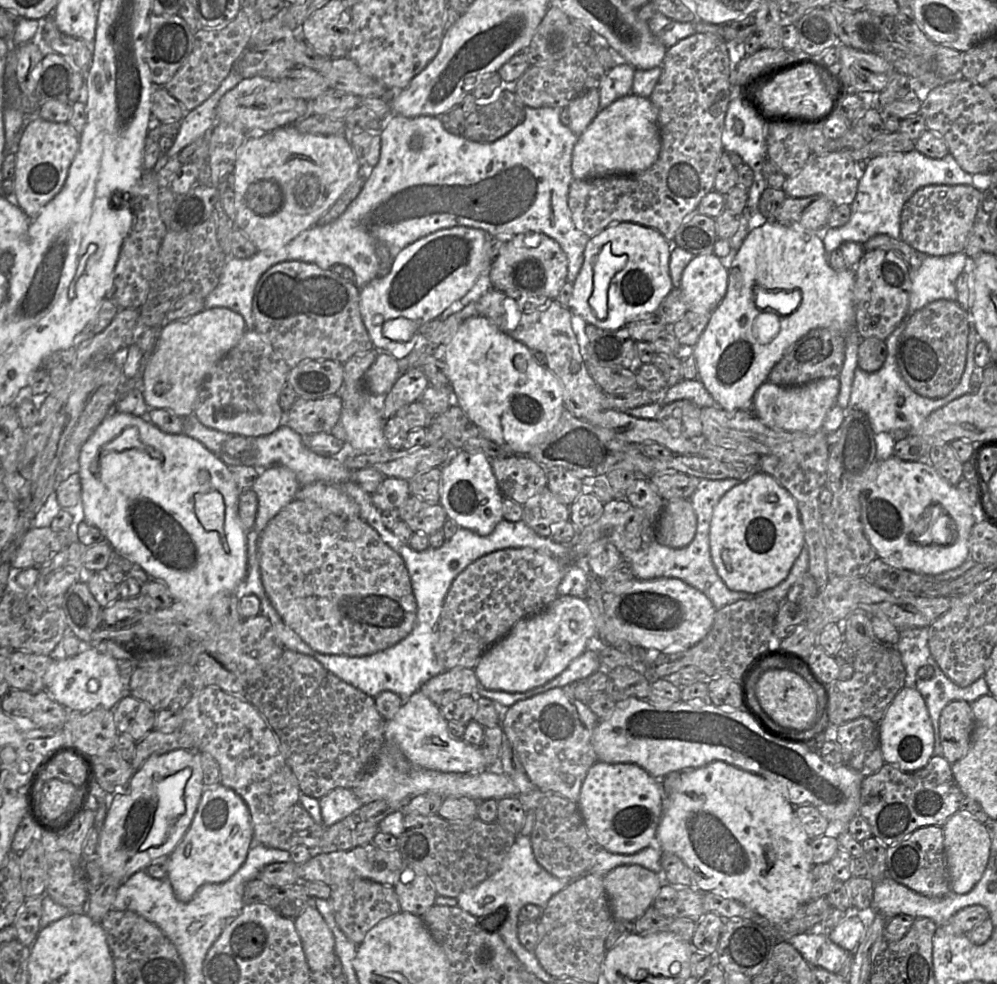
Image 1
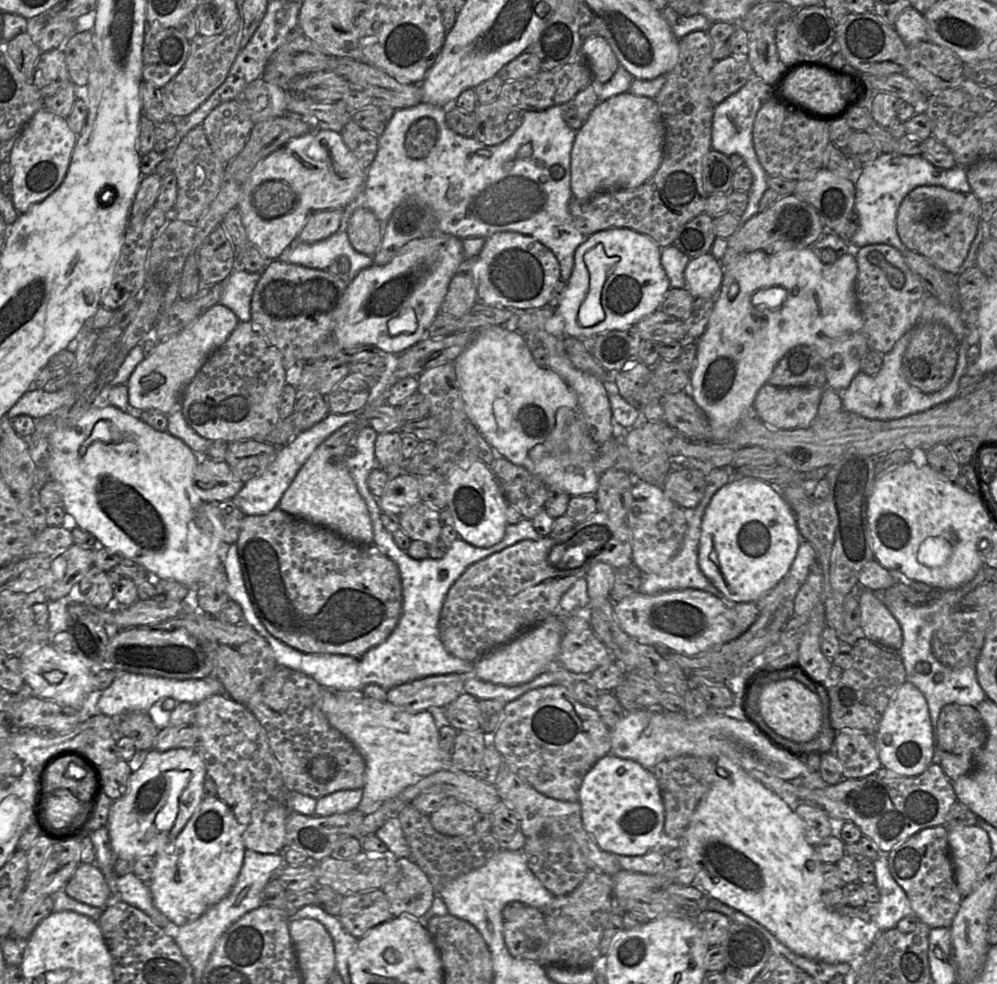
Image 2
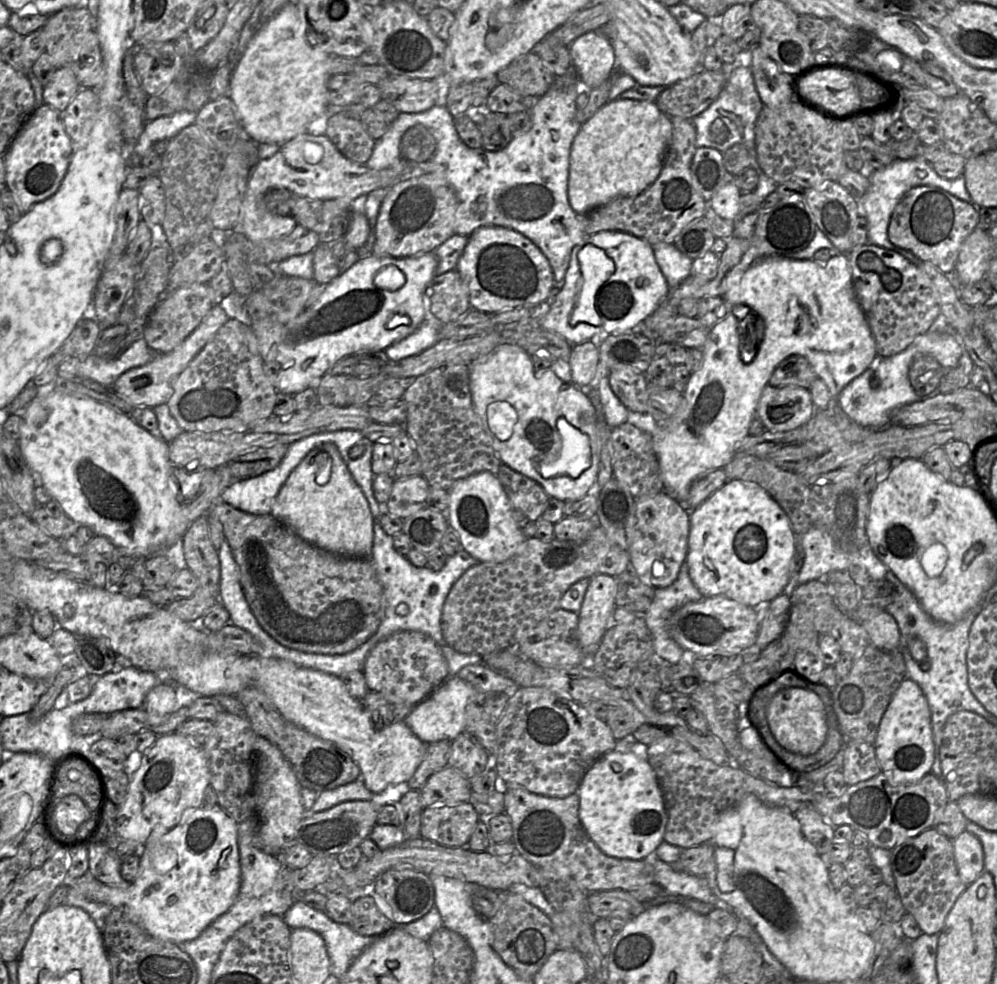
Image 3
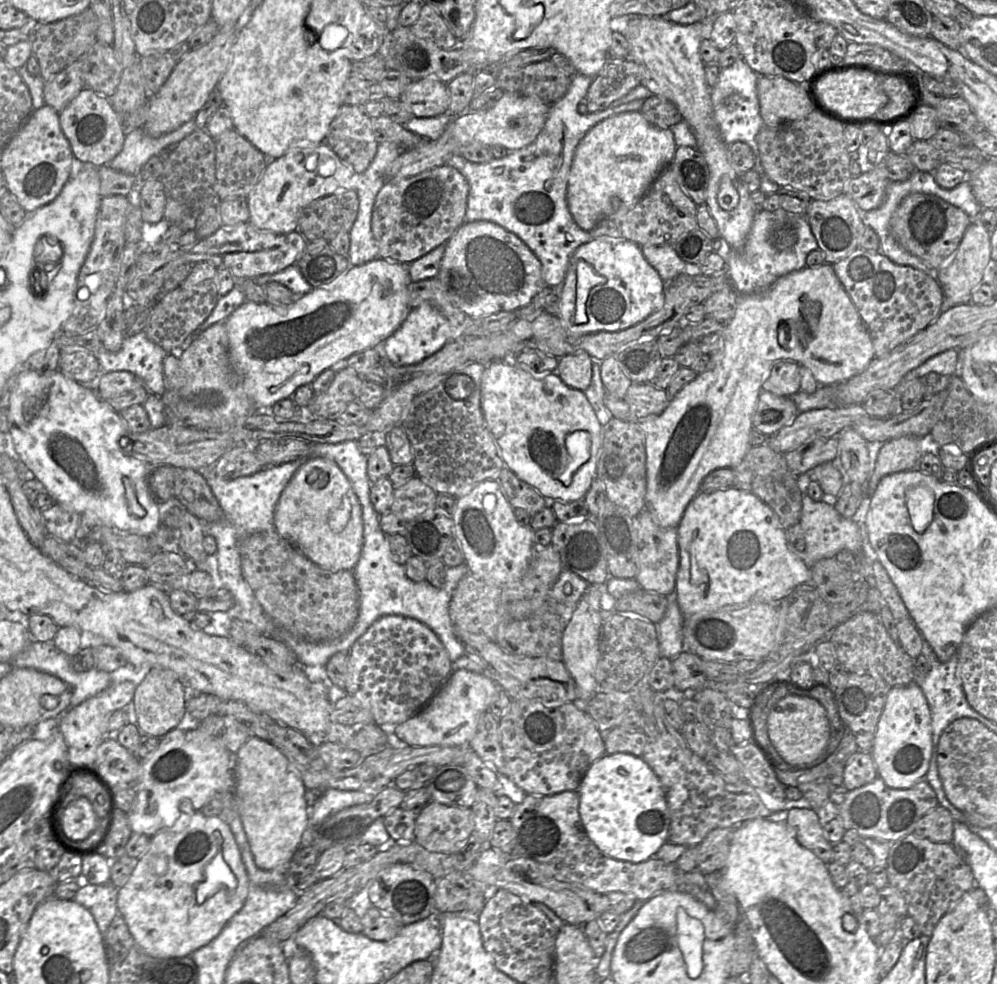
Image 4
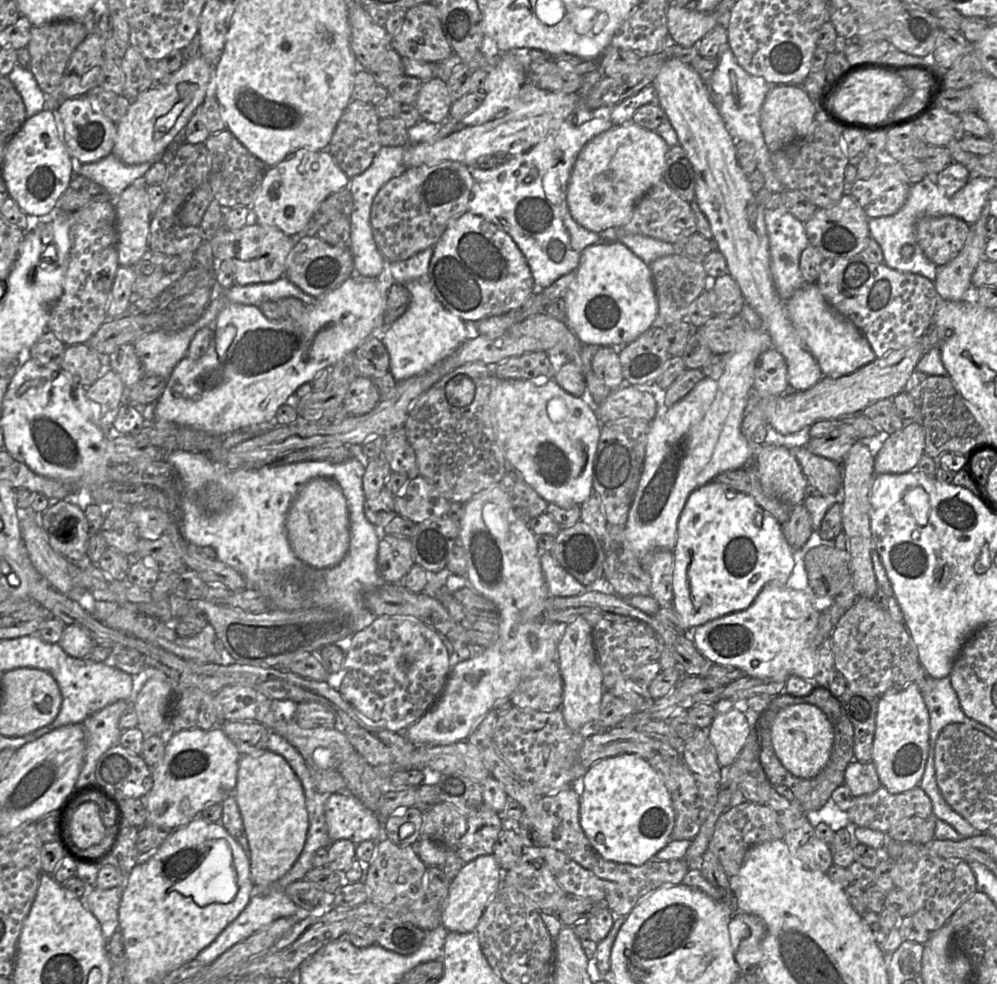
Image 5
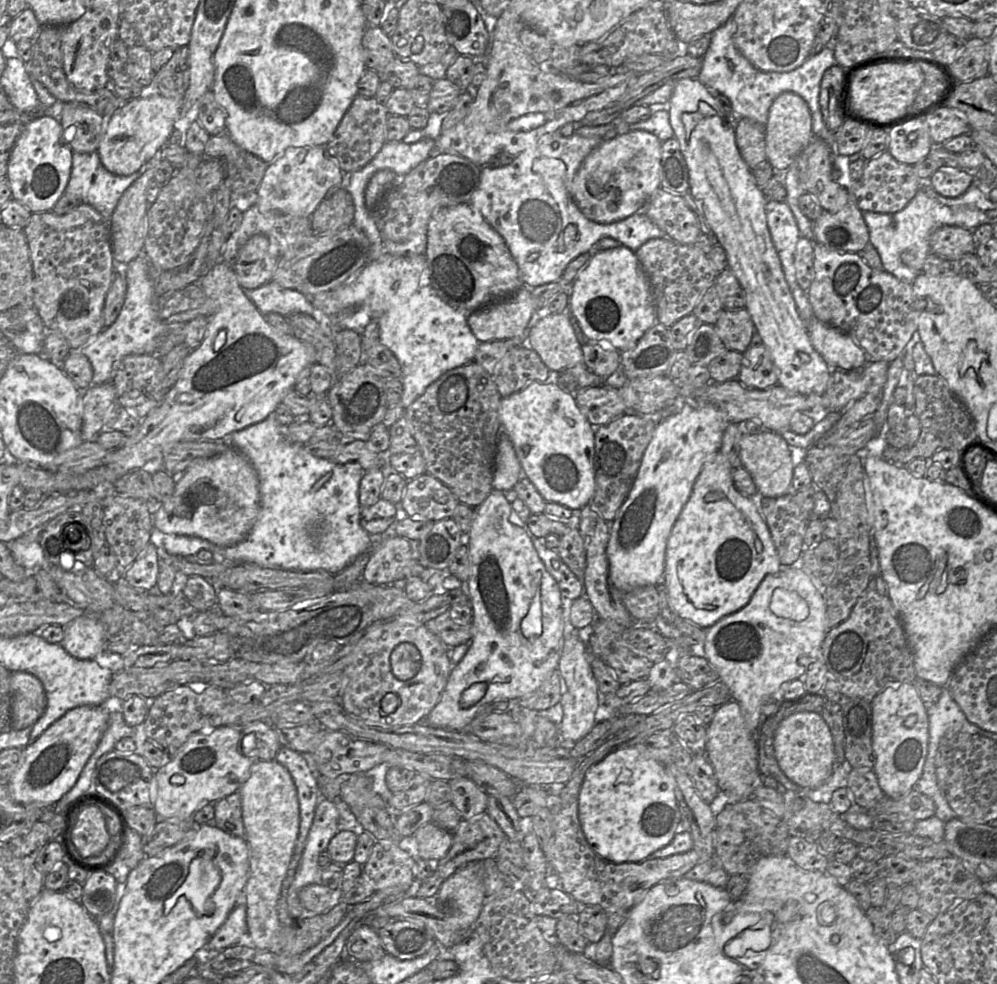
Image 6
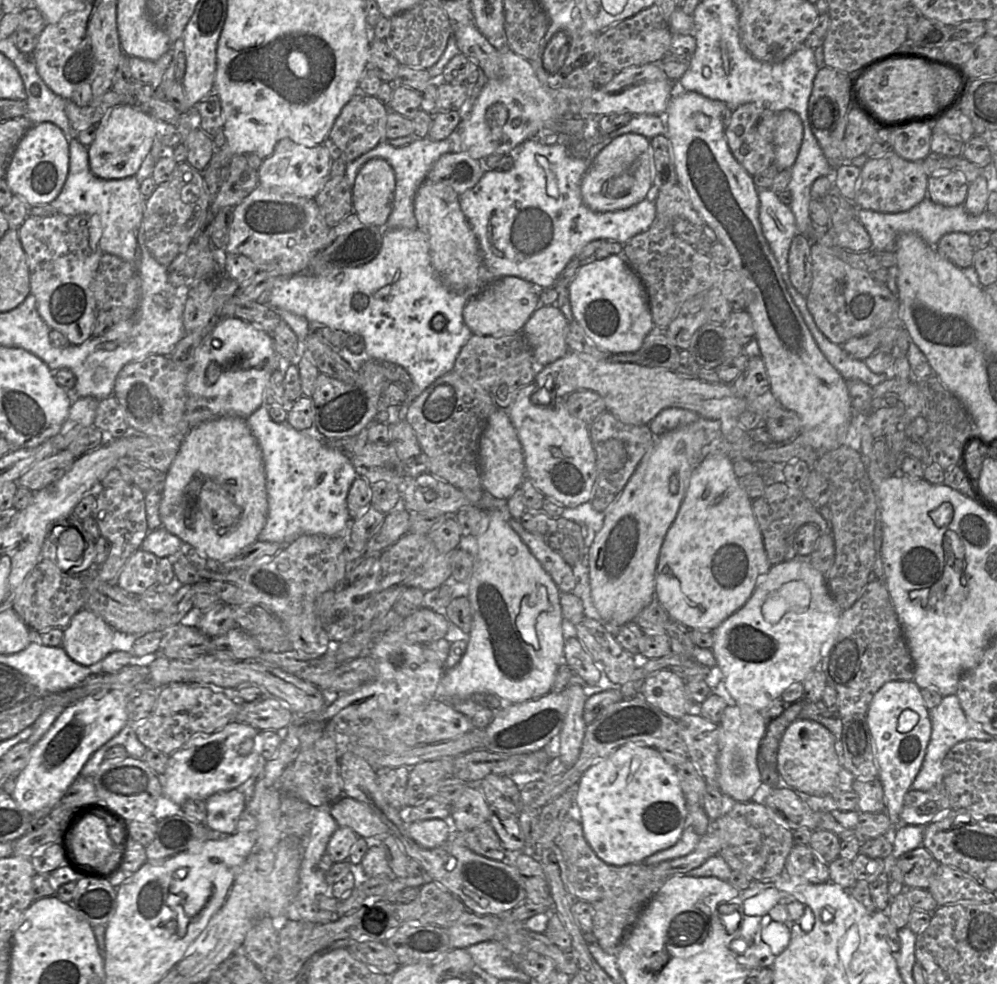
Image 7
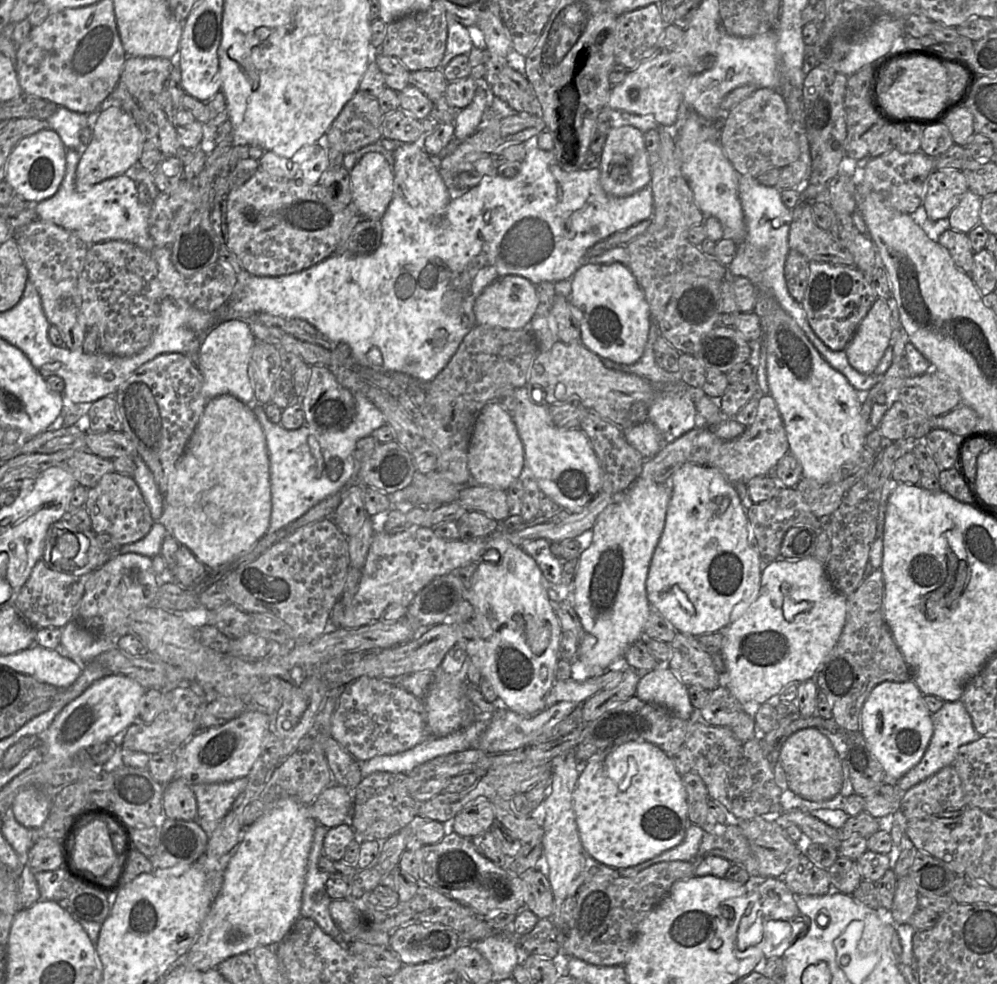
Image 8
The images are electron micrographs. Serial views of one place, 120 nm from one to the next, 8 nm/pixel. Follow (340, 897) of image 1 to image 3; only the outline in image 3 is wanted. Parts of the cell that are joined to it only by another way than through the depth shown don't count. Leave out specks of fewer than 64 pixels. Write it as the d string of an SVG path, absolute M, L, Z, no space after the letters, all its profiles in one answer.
M373 894L358 897L351 902L348 925L362 936L380 936L395 926L377 905Z

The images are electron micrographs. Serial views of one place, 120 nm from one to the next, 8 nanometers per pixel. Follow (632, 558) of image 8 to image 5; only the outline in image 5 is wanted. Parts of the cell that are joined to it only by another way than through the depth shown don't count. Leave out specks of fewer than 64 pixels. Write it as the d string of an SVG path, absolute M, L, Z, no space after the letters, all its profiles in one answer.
M745 323L745 330L735 348L723 355L724 370L721 376L716 380L704 377L684 398L668 408L663 416L655 417L650 423L641 476L623 526L626 539L639 558L655 550L673 550L679 517L695 489L711 482L723 472L744 468L753 461L752 441L748 441L742 434L741 423L753 392L757 359L771 348L771 337L765 329L752 330Z

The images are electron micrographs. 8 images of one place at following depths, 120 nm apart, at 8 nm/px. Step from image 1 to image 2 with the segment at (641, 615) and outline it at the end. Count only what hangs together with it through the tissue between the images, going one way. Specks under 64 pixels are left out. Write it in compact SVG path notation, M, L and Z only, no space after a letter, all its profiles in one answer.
M698 589L670 590L654 595L639 591L614 603L613 611L625 633L640 643L655 646L661 655L670 651L695 655L731 640L730 605Z

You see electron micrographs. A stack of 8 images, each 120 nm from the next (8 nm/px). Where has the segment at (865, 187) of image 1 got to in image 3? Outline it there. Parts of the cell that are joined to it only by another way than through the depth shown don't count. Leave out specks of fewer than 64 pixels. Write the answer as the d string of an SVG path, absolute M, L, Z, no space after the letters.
M920 157L909 160L895 159L889 166L885 167L884 169L875 170L869 177L869 180L870 187L868 191L860 200L858 200L860 203L862 215L866 217L868 221L867 244L872 244L893 250L904 256L916 266L918 266L918 263L922 260L917 258L911 252L897 247L888 238L888 227L892 213L901 198L908 190L917 186L935 186L947 191L962 201L973 204L978 210L981 208L975 204L971 198L966 188L964 175L961 175L953 180L944 179L936 173L932 167L932 164L928 163L925 159Z

